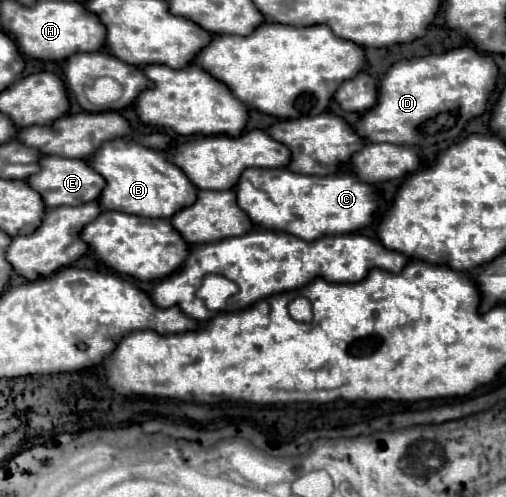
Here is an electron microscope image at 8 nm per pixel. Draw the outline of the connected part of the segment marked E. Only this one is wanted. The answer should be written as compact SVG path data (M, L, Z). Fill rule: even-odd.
M42 156L42 172L36 172L26 182L42 196L44 204L50 208L94 202L106 184L104 178L96 174L86 160L72 160L72 158L60 158L60 156Z

